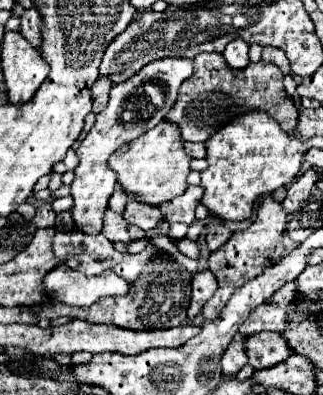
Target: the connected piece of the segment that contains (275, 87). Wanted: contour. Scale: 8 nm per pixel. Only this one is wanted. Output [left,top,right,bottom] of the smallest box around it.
[166,53,298,141]

